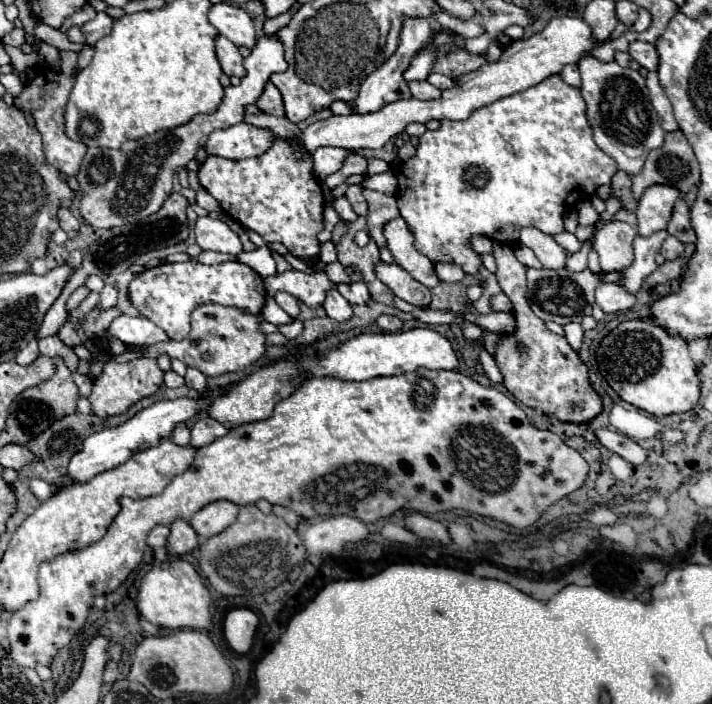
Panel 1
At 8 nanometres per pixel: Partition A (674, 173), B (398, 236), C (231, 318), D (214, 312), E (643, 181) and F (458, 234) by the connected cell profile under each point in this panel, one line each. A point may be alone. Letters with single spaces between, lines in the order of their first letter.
A E
B
C D
F

